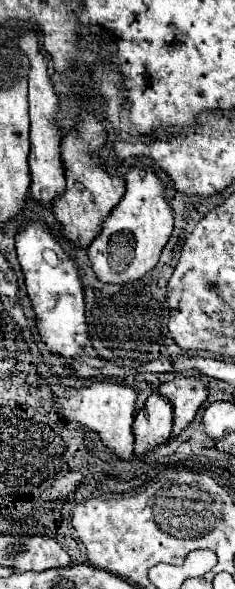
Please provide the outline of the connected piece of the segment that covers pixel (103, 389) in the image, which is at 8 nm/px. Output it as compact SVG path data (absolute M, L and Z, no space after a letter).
M96 381L86 389L72 389L72 387L50 387L56 399L56 409L62 413L64 419L76 421L92 431L96 431L106 445L106 449L120 461L128 461L132 457L132 421L134 421L134 401L136 391L126 385Z

